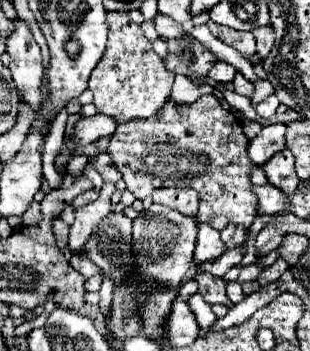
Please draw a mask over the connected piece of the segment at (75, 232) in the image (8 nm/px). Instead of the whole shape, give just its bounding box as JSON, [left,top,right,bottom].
[69,182,115,252]

